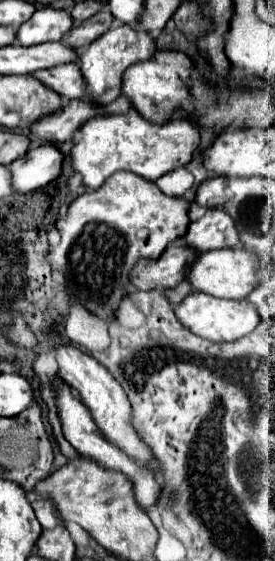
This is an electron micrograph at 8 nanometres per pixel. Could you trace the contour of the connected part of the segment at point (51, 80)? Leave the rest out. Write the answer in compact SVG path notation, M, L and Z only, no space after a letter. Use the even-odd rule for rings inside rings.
M74 62L46 68L46 70L38 70L32 76L36 80L40 80L44 86L58 92L64 100L82 98L82 94L84 94L84 78L80 72L76 72Z

